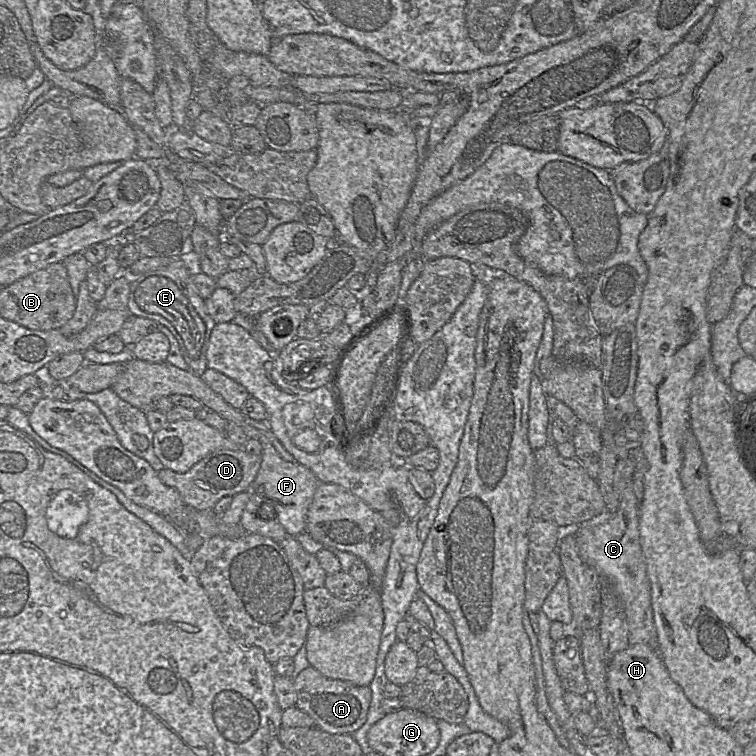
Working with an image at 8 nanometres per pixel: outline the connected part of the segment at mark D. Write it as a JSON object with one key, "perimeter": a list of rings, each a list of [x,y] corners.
{"perimeter":[[[244,449],[215,450],[196,463],[186,473],[174,472],[163,468],[158,471],[159,479],[176,489],[183,501],[196,510],[210,510],[225,496],[234,496],[251,489],[262,461],[261,455],[251,455]]]}

